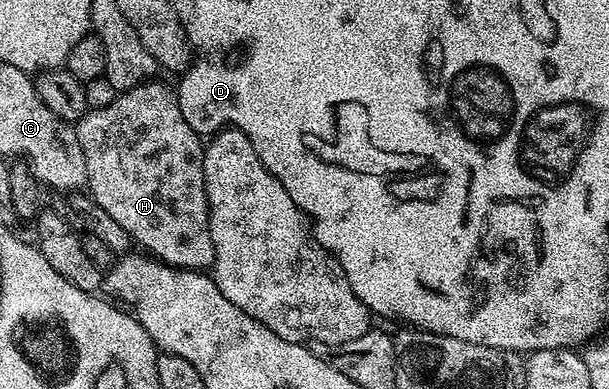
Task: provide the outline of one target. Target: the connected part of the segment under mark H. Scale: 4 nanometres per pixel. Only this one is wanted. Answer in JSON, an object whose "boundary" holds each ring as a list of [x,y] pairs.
{"boundary":[[[154,78],[144,84],[136,84],[134,88],[128,88],[125,92],[118,92],[111,106],[88,109],[85,117],[76,121],[75,131],[79,138],[79,146],[83,146],[83,162],[87,162],[87,178],[89,179],[87,192],[93,195],[92,203],[107,210],[107,214],[111,214],[111,218],[115,218],[115,222],[119,222],[119,226],[127,230],[130,241],[144,249],[148,255],[156,256],[165,264],[170,264],[172,268],[209,270],[213,267],[213,243],[209,229],[209,203],[203,182],[203,158],[205,157],[203,140],[195,130],[191,130],[191,126],[187,126],[183,118],[183,110],[179,110],[176,91],[172,87],[168,88],[167,85],[160,84],[159,81],[160,79]]]}

